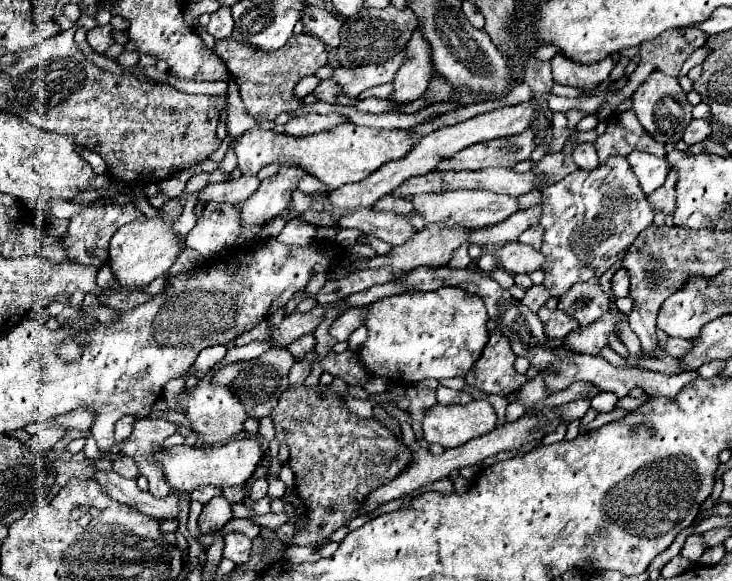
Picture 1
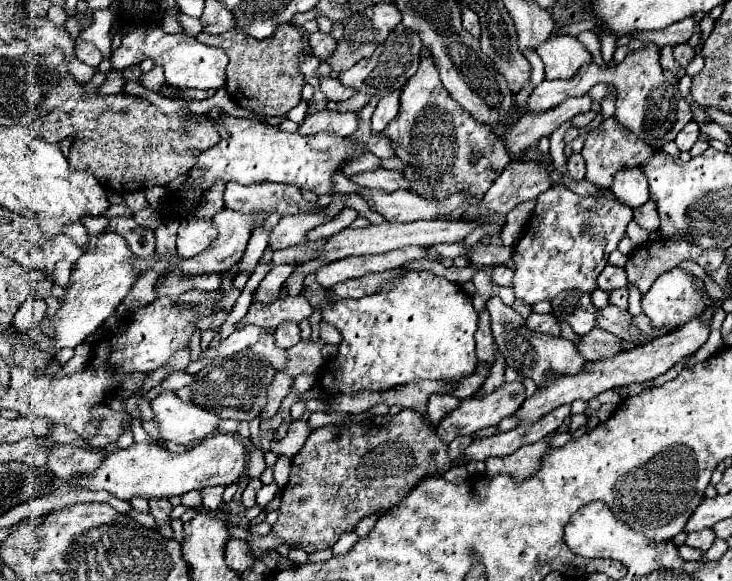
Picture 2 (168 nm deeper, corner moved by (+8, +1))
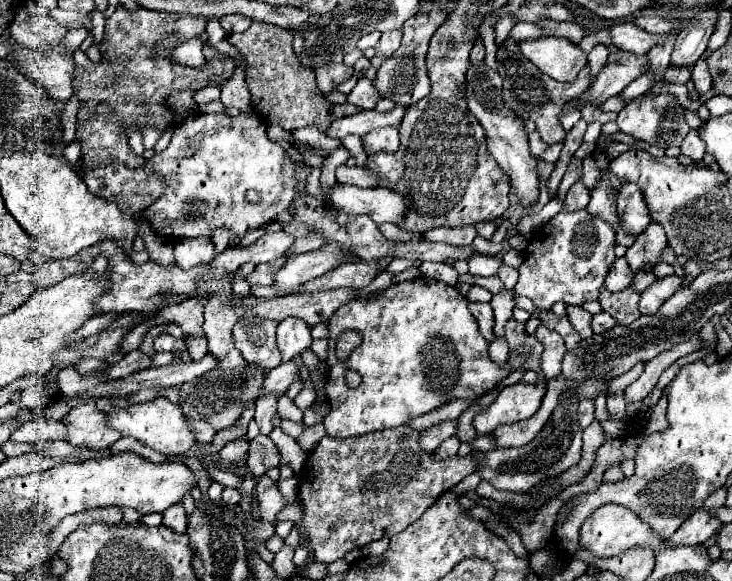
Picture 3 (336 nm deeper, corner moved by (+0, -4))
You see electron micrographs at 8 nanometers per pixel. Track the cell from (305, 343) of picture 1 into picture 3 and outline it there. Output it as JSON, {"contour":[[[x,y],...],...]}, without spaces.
{"contour":[[[285,318],[277,326],[277,348],[285,362],[293,360],[299,352],[309,348],[313,342],[309,326],[297,318]]]}

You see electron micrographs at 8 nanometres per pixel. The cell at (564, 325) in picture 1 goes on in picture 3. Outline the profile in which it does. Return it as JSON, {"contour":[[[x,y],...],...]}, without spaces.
{"contour":[[[539,326],[537,332],[535,332],[537,340],[545,346],[543,354],[541,354],[541,368],[543,368],[543,374],[547,380],[551,378],[557,378],[561,374],[561,360],[563,360],[563,354],[567,352],[565,348],[565,342],[561,340],[561,336],[545,326]]]}

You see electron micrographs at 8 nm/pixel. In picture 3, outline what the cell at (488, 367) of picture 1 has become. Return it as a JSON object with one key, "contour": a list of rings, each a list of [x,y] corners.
{"contour":[[[469,302],[469,310],[479,322],[481,334],[491,342],[493,340],[493,310],[491,304],[481,304],[481,302]]]}

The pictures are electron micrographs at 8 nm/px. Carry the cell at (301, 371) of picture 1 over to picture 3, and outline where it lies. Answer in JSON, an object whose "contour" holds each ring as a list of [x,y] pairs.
{"contour":[[[267,396],[267,398],[259,398],[257,400],[257,408],[255,408],[255,422],[259,424],[261,434],[269,434],[273,430],[271,426],[271,418],[275,414],[277,408],[277,398],[275,396]]]}

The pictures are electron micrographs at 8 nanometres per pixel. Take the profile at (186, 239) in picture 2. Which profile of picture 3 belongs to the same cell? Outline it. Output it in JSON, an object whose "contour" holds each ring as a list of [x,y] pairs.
{"contour":[[[189,238],[189,240],[179,240],[175,244],[175,264],[183,270],[209,264],[213,258],[215,258],[215,248],[211,240]]]}

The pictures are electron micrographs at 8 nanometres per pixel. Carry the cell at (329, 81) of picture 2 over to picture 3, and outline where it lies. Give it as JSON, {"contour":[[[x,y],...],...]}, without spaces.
{"contour":[[[359,78],[357,86],[347,96],[347,102],[353,106],[359,106],[361,110],[373,110],[379,100],[381,100],[381,94],[375,90],[369,78]]]}

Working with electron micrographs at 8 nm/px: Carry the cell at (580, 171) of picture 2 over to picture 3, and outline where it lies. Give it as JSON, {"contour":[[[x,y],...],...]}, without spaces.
{"contour":[[[575,182],[571,186],[571,190],[567,192],[567,198],[563,202],[565,210],[569,212],[575,212],[575,210],[581,210],[589,204],[589,190],[583,186],[583,182]]]}

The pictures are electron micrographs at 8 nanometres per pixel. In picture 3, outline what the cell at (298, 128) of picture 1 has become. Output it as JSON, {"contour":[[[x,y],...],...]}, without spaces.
{"contour":[[[395,106],[393,110],[381,114],[381,112],[375,112],[375,110],[369,110],[369,112],[357,112],[355,116],[347,116],[347,118],[341,118],[341,120],[335,120],[327,132],[327,136],[331,138],[345,138],[347,134],[357,134],[357,136],[365,136],[369,134],[371,130],[375,128],[383,128],[383,126],[399,126],[401,124],[401,118],[405,114],[405,106]]]}

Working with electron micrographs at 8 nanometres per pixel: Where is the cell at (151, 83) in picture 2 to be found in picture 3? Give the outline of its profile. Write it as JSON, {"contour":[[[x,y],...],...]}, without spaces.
{"contour":[[[203,32],[201,36],[177,46],[173,50],[173,60],[181,66],[201,66],[205,62],[205,56],[201,54],[205,42],[207,42],[207,32]]]}

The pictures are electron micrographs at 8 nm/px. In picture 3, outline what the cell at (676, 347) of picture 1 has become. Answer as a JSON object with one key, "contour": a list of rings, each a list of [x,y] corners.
{"contour":[[[599,312],[593,316],[593,322],[591,322],[591,328],[595,334],[603,334],[607,330],[611,330],[615,326],[615,320],[607,314],[607,312]]]}

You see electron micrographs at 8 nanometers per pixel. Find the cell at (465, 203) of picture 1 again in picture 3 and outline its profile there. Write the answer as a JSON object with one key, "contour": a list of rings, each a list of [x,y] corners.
{"contour":[[[333,184],[331,186],[331,198],[329,202],[333,204],[333,208],[345,212],[345,214],[367,214],[373,218],[375,224],[383,224],[383,222],[401,222],[405,218],[405,198],[397,196],[397,192],[387,192],[387,188],[357,188],[357,186],[349,186],[349,184]]]}

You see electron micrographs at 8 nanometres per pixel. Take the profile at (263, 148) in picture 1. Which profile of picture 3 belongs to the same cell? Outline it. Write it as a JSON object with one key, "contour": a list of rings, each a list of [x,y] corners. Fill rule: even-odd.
{"contour":[[[201,114],[197,120],[189,120],[189,124],[175,128],[169,148],[147,160],[143,170],[147,174],[157,174],[165,182],[165,192],[143,212],[151,228],[163,238],[211,238],[217,228],[227,228],[233,238],[241,238],[247,230],[257,230],[273,222],[291,204],[297,184],[293,178],[295,162],[277,142],[267,138],[265,124],[261,124],[257,116],[247,114],[239,114],[237,118],[227,114]],[[247,190],[259,192],[261,198],[257,204],[245,198]]]}

